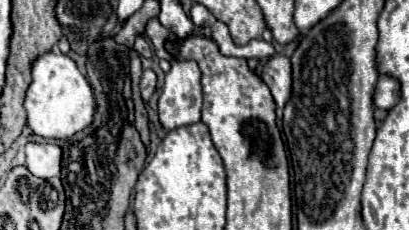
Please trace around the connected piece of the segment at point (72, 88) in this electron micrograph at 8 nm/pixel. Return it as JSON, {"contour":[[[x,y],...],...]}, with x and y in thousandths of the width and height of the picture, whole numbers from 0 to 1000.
{"contour":[[[120,222],[90,248],[81,274],[81,352],[66,396],[61,474],[66,543],[81,561],[81,578],[110,604],[169,604],[222,535],[232,430],[208,326],[188,300],[183,265],[149,222]]]}

